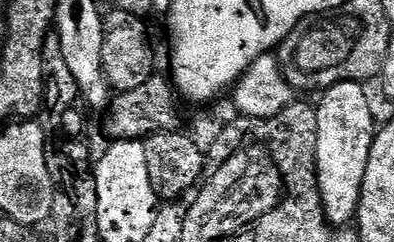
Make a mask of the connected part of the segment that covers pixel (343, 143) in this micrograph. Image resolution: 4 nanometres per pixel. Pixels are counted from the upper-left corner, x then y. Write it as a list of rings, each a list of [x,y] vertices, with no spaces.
[[[360,82],[336,83],[324,92],[325,100],[316,104],[317,108],[317,184],[321,190],[321,200],[325,205],[325,216],[334,225],[349,225],[354,222],[357,206],[361,200],[363,181],[367,173],[375,126],[373,127],[373,107],[369,95]]]

